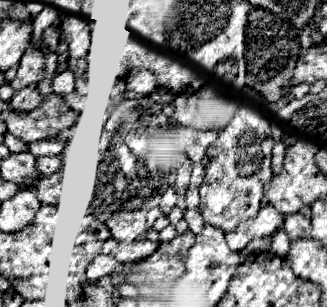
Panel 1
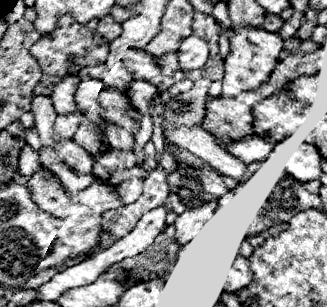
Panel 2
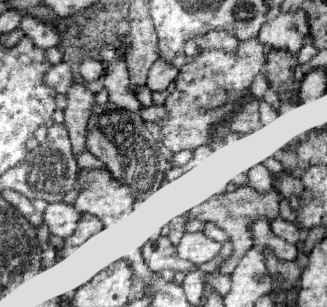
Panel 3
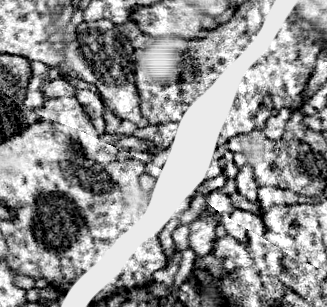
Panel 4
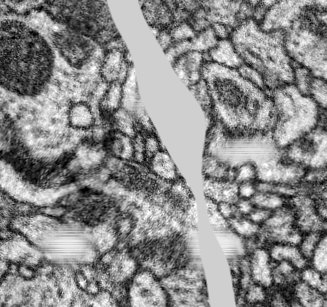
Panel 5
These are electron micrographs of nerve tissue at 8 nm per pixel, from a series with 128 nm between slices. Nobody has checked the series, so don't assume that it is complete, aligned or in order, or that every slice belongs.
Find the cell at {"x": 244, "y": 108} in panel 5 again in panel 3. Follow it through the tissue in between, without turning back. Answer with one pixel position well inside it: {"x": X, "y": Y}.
{"x": 260, "y": 178}

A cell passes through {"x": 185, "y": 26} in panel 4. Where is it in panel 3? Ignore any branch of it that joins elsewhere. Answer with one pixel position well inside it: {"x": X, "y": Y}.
{"x": 323, "y": 201}

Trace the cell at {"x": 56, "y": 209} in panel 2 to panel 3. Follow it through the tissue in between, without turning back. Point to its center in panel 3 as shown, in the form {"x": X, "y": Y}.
{"x": 212, "y": 41}

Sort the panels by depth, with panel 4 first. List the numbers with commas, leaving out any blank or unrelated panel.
4, 1, 5, 2, 3

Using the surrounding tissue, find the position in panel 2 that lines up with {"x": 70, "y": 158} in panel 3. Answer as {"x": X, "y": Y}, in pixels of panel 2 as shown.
{"x": 235, "y": 177}

